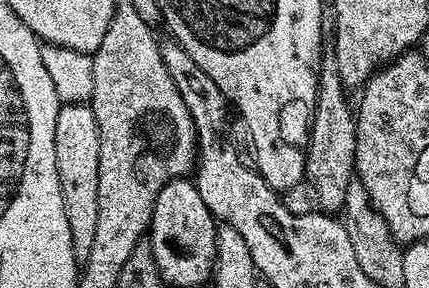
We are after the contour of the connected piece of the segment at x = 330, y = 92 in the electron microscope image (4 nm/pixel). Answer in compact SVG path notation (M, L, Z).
M325 51L320 58L316 105L308 135L304 174L307 183L314 186L317 205L328 214L336 214L343 209L346 190L354 179L356 167L356 114L353 105L348 105L346 95L342 74L338 74L338 62L334 60L332 51Z

